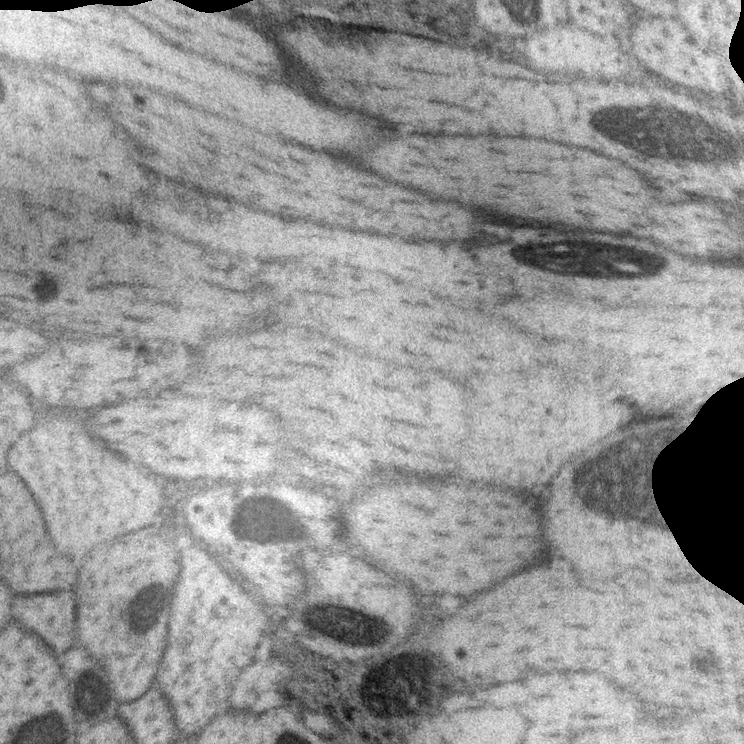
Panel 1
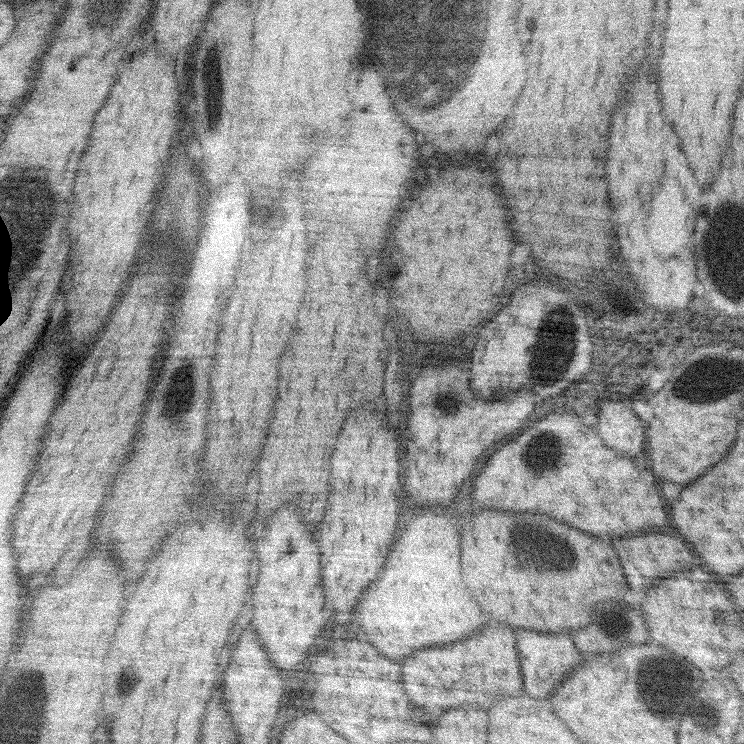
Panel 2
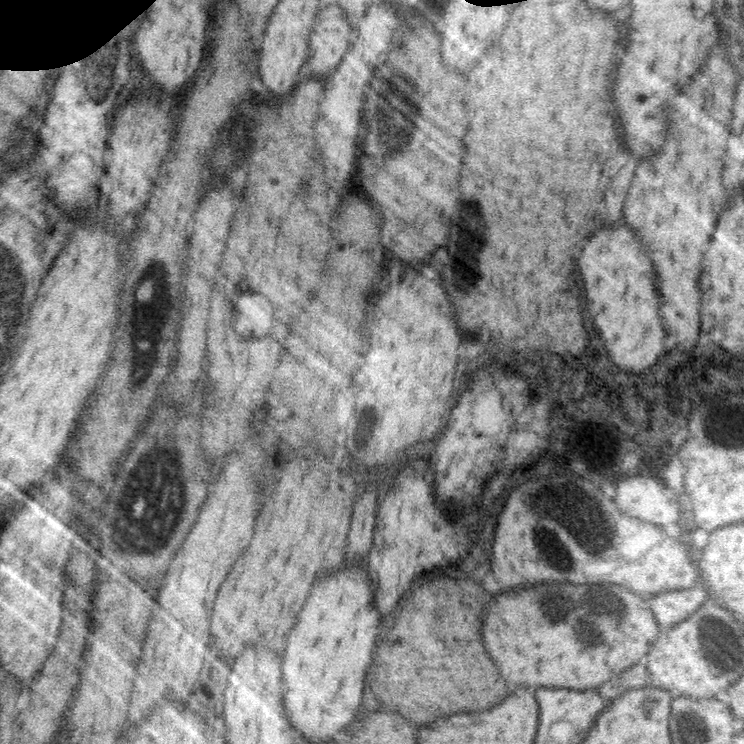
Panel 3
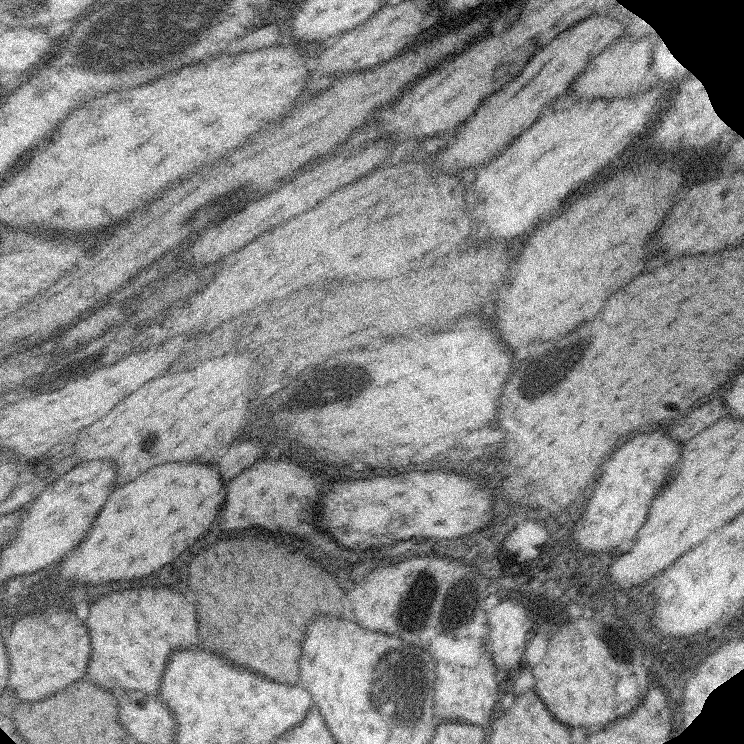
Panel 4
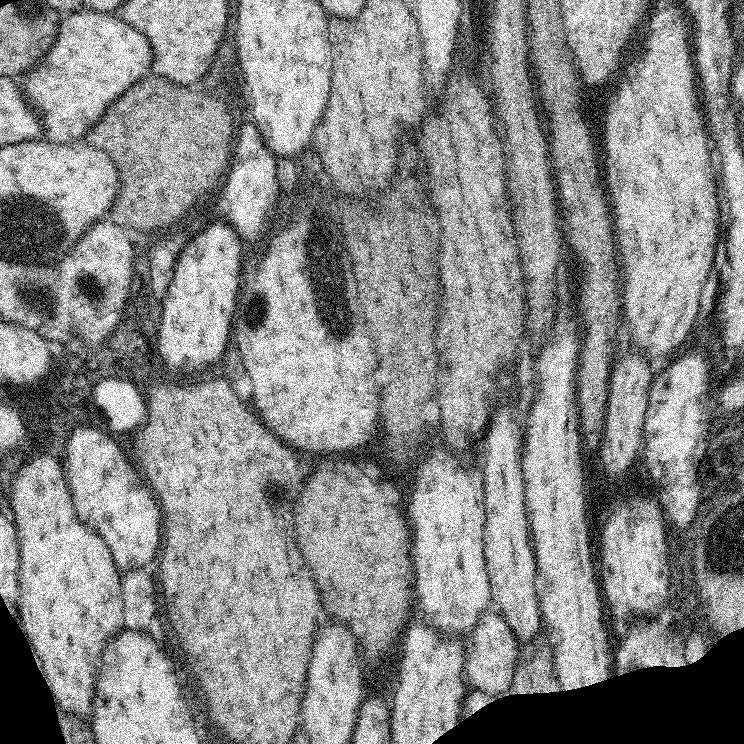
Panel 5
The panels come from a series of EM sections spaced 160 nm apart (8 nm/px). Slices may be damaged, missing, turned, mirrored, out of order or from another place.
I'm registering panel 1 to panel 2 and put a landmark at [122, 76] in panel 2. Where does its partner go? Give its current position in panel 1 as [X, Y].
[573, 165]

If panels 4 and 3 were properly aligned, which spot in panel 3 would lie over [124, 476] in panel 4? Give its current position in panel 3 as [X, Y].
[268, 679]

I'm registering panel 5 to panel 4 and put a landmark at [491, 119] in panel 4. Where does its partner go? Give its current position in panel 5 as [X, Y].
[520, 555]

